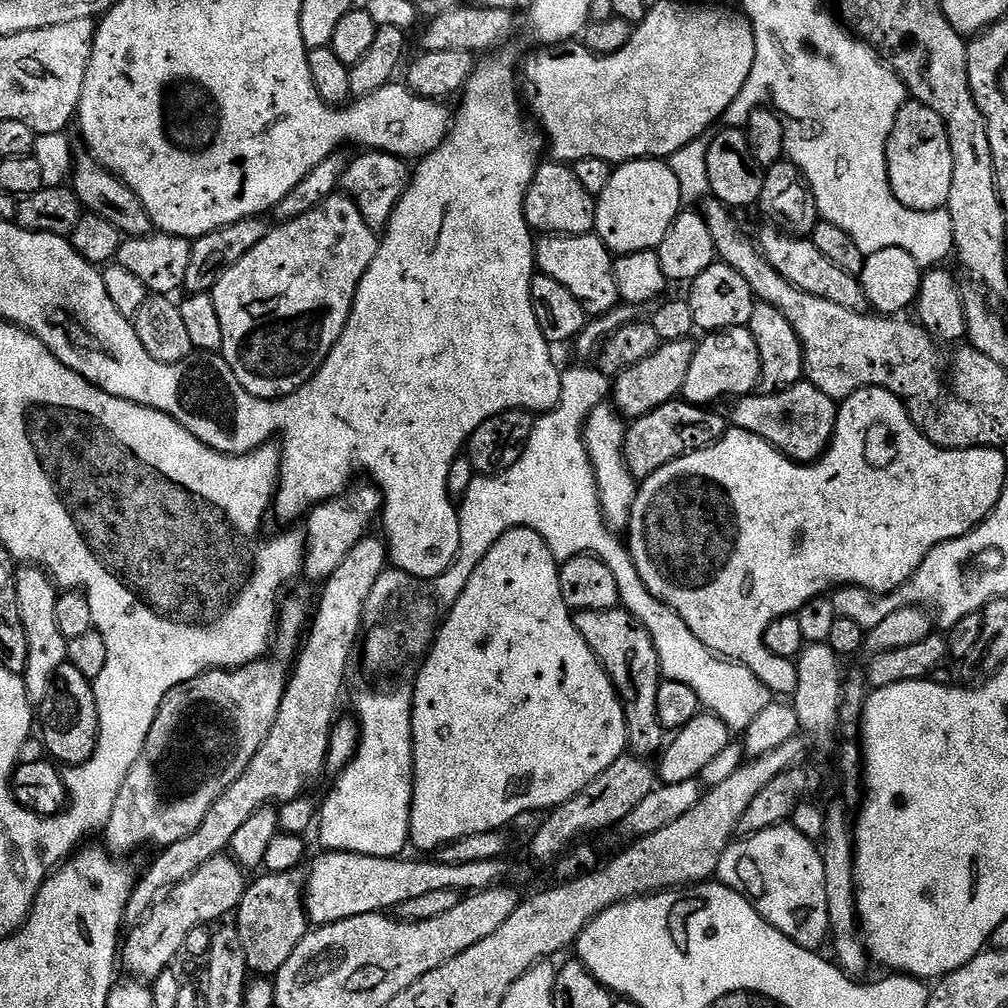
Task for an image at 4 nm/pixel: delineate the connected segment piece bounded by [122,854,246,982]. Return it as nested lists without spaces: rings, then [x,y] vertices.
[[[221,854],[219,856],[215,856],[214,858],[210,858],[210,862],[206,862],[202,866],[198,866],[198,870],[194,870],[194,874],[190,874],[190,878],[186,878],[181,882],[181,884],[175,884],[173,888],[167,889],[161,895],[160,899],[157,900],[156,905],[152,908],[152,911],[148,913],[147,916],[144,917],[143,920],[139,921],[135,925],[136,928],[133,930],[132,933],[127,933],[126,939],[123,941],[122,944],[122,968],[124,971],[124,968],[129,977],[135,978],[141,982],[151,982],[158,978],[158,974],[162,974],[167,970],[167,968],[173,967],[174,961],[172,959],[175,958],[176,955],[181,955],[181,953],[184,952],[184,943],[186,942],[186,934],[190,934],[190,930],[198,930],[199,928],[205,927],[205,926],[212,926],[215,925],[217,922],[215,920],[220,920],[223,918],[223,916],[231,917],[233,913],[237,911],[237,908],[239,904],[242,902],[243,894],[246,889],[246,879],[244,880],[244,876],[246,876],[245,869],[241,868],[239,864],[236,863],[235,860],[232,859],[231,855],[228,854]]]

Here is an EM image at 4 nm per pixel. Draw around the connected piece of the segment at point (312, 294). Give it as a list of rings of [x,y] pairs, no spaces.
[[[337,194],[326,198],[310,214],[302,214],[302,218],[277,223],[243,253],[245,256],[237,264],[229,263],[210,295],[214,310],[218,310],[218,322],[222,322],[223,363],[230,366],[234,378],[251,396],[280,400],[310,382],[344,333],[352,299],[379,249],[377,233],[366,226],[356,203]]]

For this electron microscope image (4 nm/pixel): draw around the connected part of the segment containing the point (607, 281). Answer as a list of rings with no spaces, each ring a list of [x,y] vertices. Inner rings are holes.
[[[544,236],[536,245],[536,266],[554,282],[562,282],[589,317],[605,316],[617,307],[620,295],[614,278],[614,256],[599,236]]]

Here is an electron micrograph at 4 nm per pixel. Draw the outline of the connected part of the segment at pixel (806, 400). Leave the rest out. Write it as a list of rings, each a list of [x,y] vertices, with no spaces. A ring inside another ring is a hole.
[[[801,382],[790,390],[775,392],[769,396],[753,394],[743,397],[744,420],[742,426],[750,434],[758,434],[772,444],[782,455],[801,464],[811,464],[820,459],[832,442],[836,429],[837,401],[831,400],[814,385]]]

